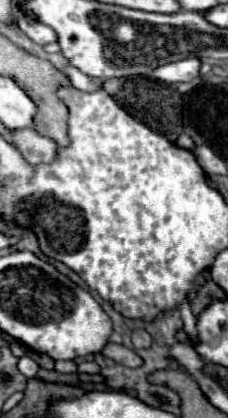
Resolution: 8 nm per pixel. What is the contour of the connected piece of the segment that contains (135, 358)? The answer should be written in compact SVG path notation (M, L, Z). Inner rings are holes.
M108 342L108 344L104 346L104 350L102 350L102 356L104 356L104 358L110 358L110 360L122 364L122 366L128 366L128 368L138 368L138 366L142 364L142 358L140 358L134 350L126 348L126 346L122 346L122 344L112 344L112 342Z

